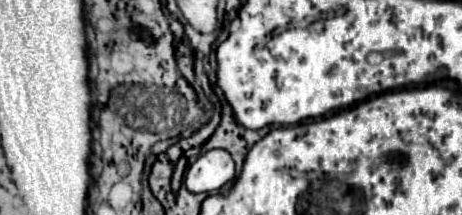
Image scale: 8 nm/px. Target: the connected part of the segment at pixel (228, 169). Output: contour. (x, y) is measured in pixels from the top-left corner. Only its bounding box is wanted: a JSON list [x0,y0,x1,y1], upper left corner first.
[186,149,234,195]

